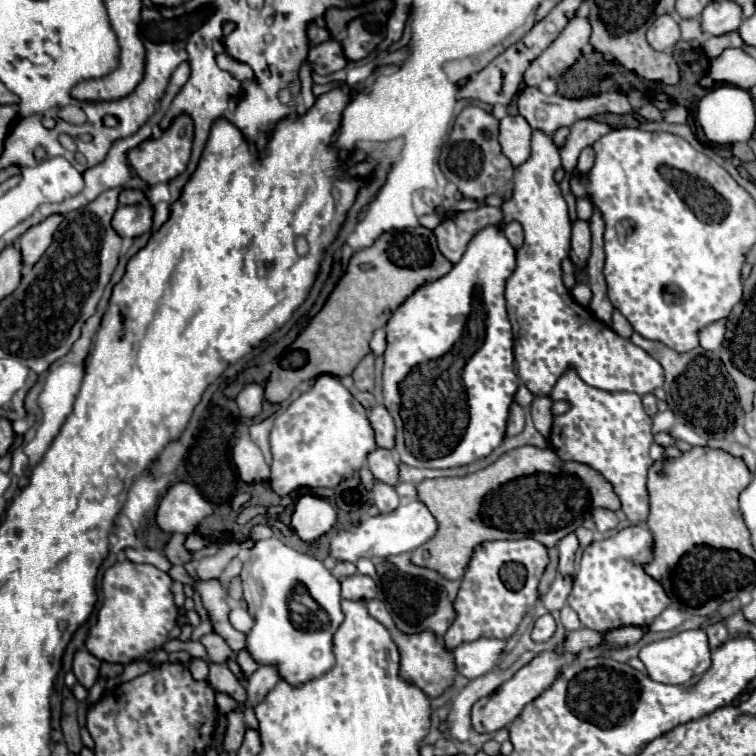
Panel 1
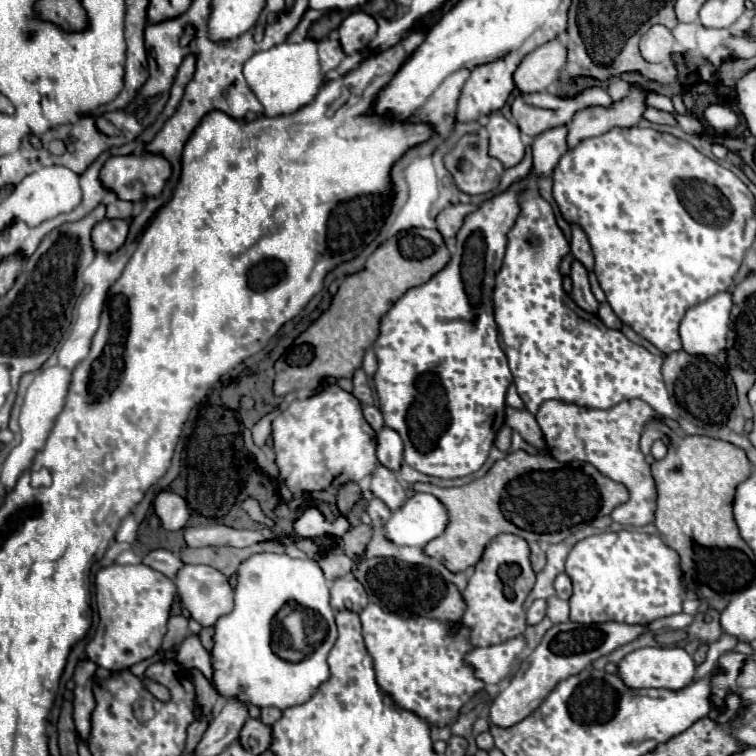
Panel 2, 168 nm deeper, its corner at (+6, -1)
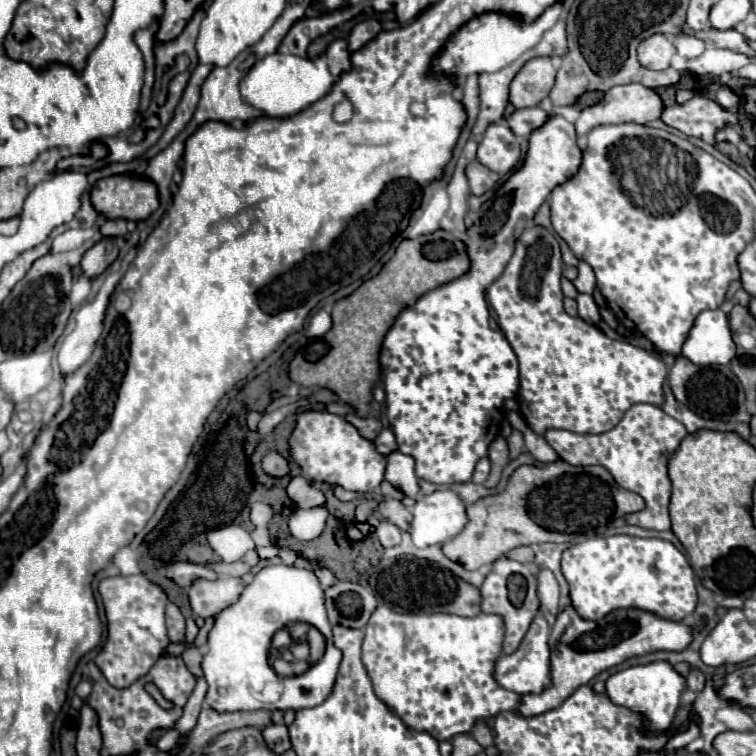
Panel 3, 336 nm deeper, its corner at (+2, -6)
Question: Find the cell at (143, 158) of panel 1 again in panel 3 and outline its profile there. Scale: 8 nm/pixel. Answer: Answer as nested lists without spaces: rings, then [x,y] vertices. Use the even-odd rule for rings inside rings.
[[[116,174],[96,182],[90,192],[92,204],[108,218],[146,220],[158,206],[158,188],[152,180],[130,174]]]

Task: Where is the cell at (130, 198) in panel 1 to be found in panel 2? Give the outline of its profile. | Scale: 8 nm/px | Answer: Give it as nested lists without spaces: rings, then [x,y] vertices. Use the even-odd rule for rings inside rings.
[[[114,201],[106,207],[106,217],[108,219],[130,219],[130,213],[132,213],[132,203],[128,201]]]

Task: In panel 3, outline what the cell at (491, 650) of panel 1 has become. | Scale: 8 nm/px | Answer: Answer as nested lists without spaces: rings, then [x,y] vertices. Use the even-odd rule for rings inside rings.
[[[536,616],[532,626],[526,632],[526,638],[522,640],[522,646],[510,656],[500,656],[494,666],[494,680],[516,694],[528,694],[528,692],[542,692],[550,684],[550,650],[548,650],[548,636],[550,628],[544,616]]]

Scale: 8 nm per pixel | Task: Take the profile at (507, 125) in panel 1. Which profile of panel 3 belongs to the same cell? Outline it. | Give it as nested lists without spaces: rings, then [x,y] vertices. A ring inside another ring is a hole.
[[[490,124],[478,144],[478,160],[498,174],[508,174],[520,162],[520,154],[514,132],[502,124]]]

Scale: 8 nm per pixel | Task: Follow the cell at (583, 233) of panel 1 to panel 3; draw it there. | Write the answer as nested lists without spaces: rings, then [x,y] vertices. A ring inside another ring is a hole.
[[[578,294],[576,302],[578,302],[578,316],[582,320],[586,320],[588,324],[598,326],[600,324],[600,314],[598,314],[598,306],[596,306],[592,294]]]

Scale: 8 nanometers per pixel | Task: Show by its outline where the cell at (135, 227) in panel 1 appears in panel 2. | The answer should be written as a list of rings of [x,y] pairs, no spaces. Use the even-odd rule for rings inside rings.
[[[104,219],[92,229],[92,247],[96,253],[118,251],[128,235],[128,223],[124,219]]]

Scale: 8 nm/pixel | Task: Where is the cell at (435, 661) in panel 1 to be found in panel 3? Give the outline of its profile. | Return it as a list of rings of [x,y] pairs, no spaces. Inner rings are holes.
[[[378,606],[366,624],[362,662],[372,678],[376,696],[394,708],[406,726],[424,730],[436,740],[450,740],[456,734],[470,732],[480,718],[518,708],[520,694],[500,688],[492,676],[494,662],[502,654],[502,638],[504,624],[496,614],[478,614],[474,618],[454,614],[398,614],[388,606]]]

